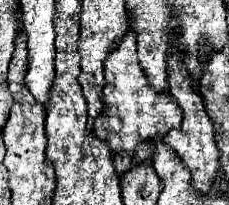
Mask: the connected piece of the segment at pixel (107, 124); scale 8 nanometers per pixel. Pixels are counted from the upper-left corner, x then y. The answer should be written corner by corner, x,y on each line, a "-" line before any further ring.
132,30
118,44
118,50
106,58
104,76
106,86
102,90
102,96
106,106
94,122
94,134
96,138
104,140
114,154
136,152
142,142
164,136
182,124
182,110
178,108
178,102
170,94
158,94
148,86
146,74
142,72
136,58
136,36

